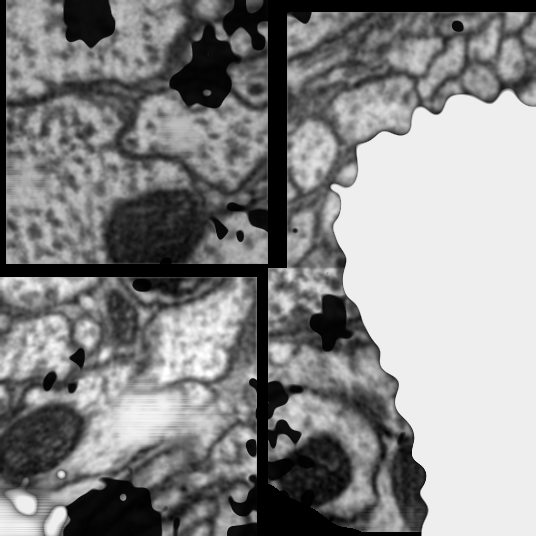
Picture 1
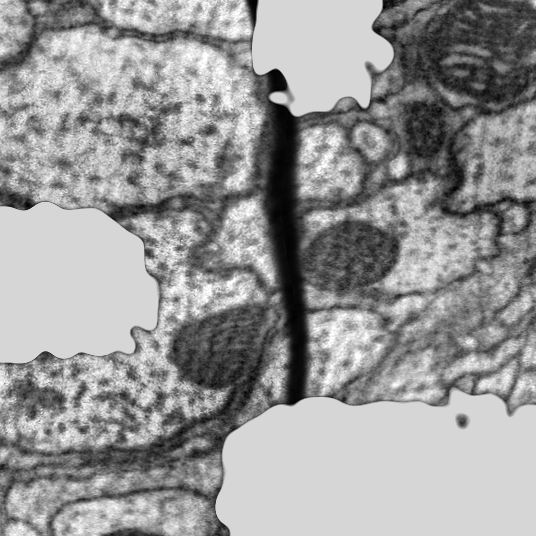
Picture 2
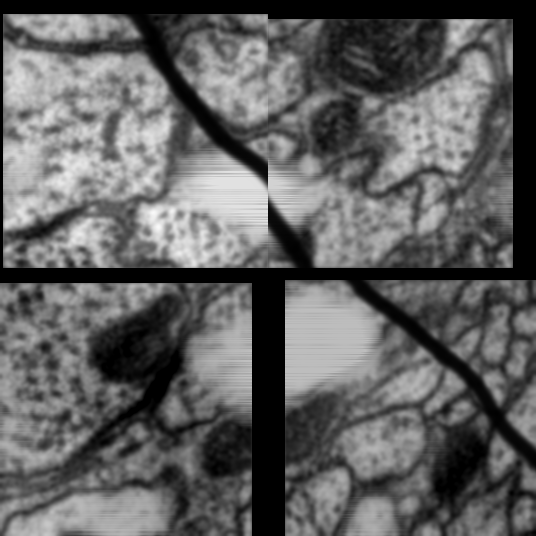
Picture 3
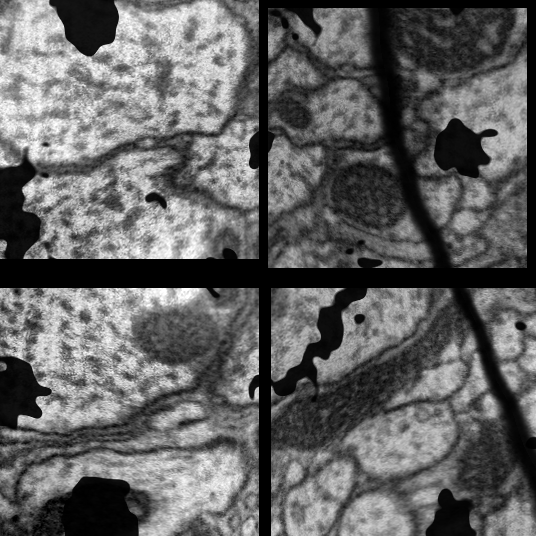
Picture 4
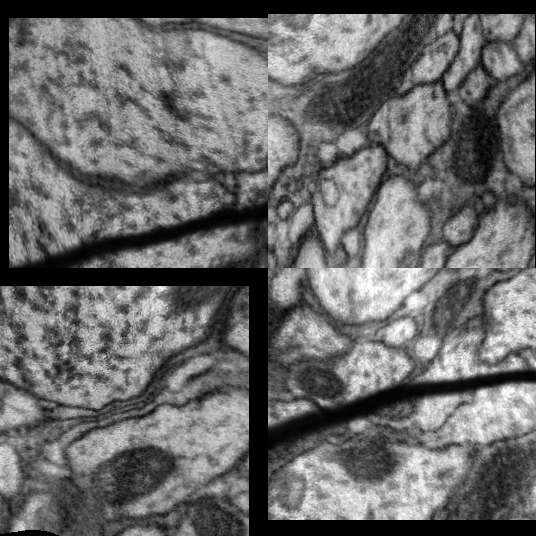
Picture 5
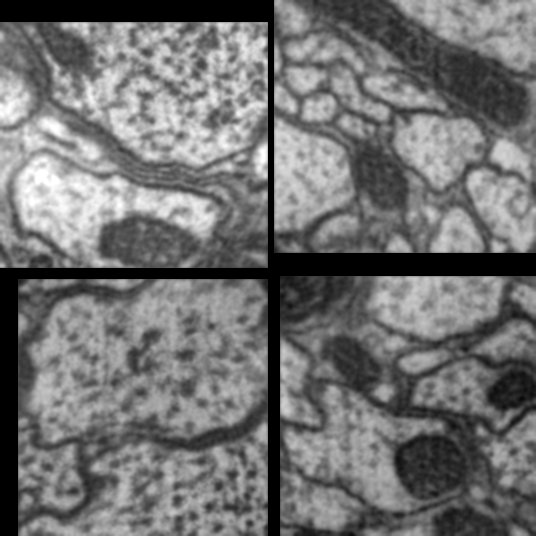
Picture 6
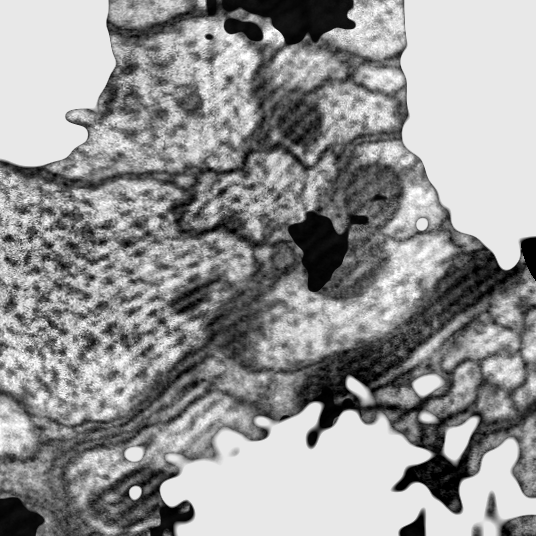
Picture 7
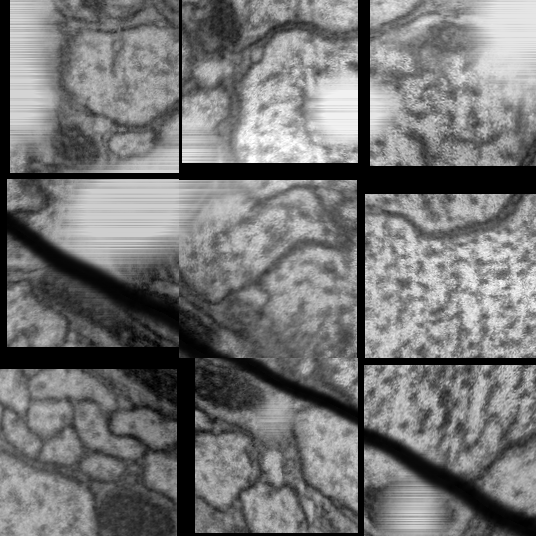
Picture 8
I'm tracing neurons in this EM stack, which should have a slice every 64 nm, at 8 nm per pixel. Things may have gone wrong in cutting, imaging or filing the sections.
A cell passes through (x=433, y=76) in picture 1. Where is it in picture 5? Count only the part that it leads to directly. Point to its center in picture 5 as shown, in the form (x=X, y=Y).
(x=472, y=39)

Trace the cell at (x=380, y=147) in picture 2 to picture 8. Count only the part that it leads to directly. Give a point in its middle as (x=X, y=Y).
(x=141, y=143)

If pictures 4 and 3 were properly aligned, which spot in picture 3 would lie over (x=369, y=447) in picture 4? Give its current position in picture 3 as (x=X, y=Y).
(x=357, y=459)

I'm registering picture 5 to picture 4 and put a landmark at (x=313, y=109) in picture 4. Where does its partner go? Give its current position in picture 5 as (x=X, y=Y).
(x=337, y=378)

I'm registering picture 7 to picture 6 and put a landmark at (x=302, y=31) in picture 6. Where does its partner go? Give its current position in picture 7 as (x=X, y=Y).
(x=498, y=315)

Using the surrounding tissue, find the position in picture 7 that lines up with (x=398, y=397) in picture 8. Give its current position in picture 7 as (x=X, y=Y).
(x=130, y=349)

